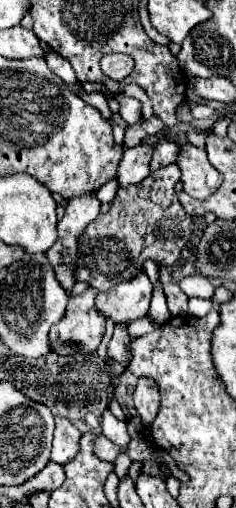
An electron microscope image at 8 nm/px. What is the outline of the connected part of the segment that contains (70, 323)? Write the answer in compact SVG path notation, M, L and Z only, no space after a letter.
M89 289L83 295L71 295L65 317L52 325L49 332L52 352L73 355L75 351L97 351L97 345L105 335L105 317L101 317L95 307L97 293L97 289Z

